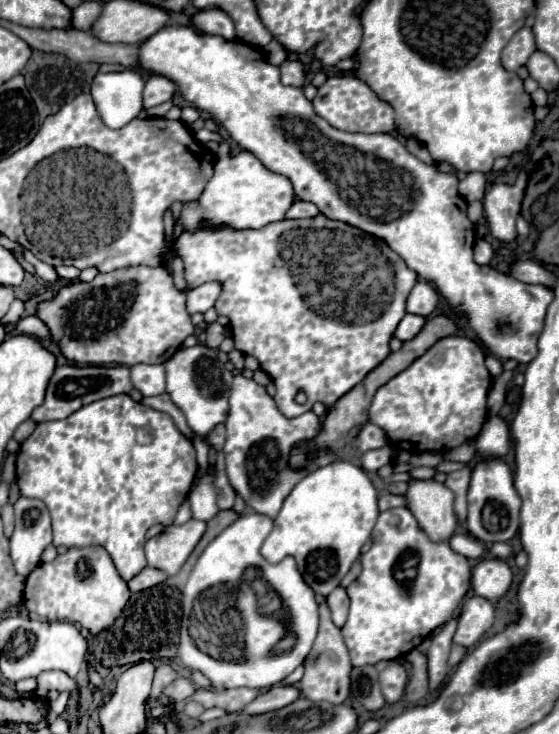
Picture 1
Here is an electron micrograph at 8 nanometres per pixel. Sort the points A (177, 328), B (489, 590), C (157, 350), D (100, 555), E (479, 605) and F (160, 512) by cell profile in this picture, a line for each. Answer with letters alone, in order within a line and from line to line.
A C
B
D
E
F

